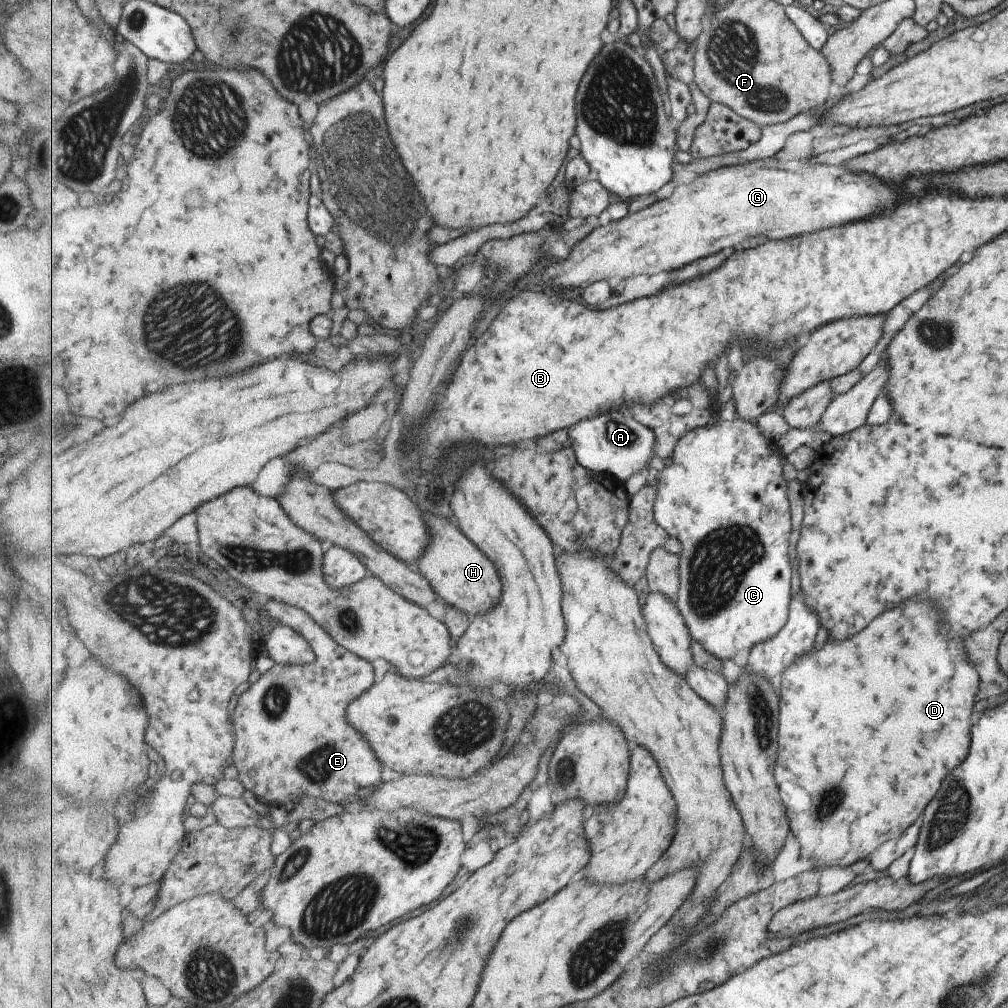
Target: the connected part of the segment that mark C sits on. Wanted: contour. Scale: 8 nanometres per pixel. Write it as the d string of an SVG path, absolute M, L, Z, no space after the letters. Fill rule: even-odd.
M739 417L734 420L723 420L721 418L711 426L695 428L685 438L681 438L673 458L659 472L660 482L657 485L657 504L655 505L656 520L669 532L671 538L676 538L682 545L679 554L681 556L681 566L679 566L681 576L680 599L676 603L684 614L692 638L695 638L709 654L713 654L719 660L732 660L741 650L749 648L752 651L761 642L771 641L785 628L785 623L790 615L791 596L793 596L793 572L791 572L789 550L791 550L793 518L791 518L791 502L789 502L790 493L787 492L790 480L785 478L784 463L785 456L779 452L777 443L769 440L763 434L763 430L757 426L757 423L751 424L751 422Z

